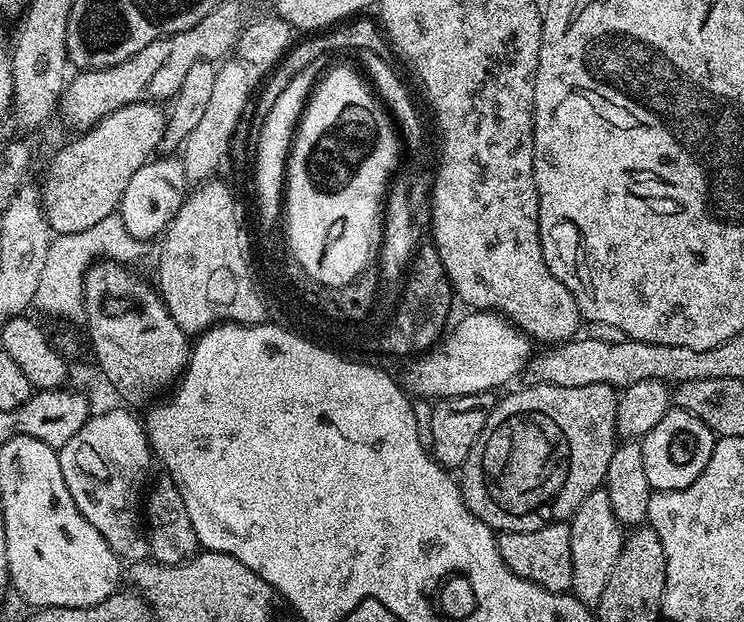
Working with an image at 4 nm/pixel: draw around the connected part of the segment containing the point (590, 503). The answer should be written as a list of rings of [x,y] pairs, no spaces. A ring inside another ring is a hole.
[[[603,487],[592,491],[578,506],[576,513],[570,518],[570,562],[574,565],[571,595],[578,602],[595,606],[602,598],[602,590],[606,590],[606,582],[610,582],[610,574],[614,574],[614,566],[624,549],[625,535],[620,520],[614,514],[614,506],[610,506],[610,498]]]

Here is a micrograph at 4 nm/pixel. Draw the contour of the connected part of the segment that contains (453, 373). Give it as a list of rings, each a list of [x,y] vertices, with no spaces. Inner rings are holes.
[[[472,310],[467,314],[469,316],[462,317],[453,332],[451,329],[439,344],[429,348],[415,361],[412,388],[418,395],[443,398],[492,392],[525,371],[534,352],[534,344],[529,337],[495,312]]]

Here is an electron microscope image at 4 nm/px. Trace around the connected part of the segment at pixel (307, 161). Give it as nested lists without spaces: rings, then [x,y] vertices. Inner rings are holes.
[[[336,68],[332,73],[330,72],[315,85],[300,118],[299,127],[292,141],[291,153],[287,160],[286,187],[283,190],[282,209],[288,216],[290,236],[286,239],[287,247],[289,249],[292,247],[292,256],[305,268],[307,279],[311,280],[313,276],[320,276],[324,280],[323,287],[325,289],[335,288],[347,276],[352,276],[355,271],[364,276],[369,271],[368,263],[371,265],[377,259],[380,243],[384,236],[385,196],[389,190],[389,183],[402,160],[402,143],[397,129],[393,127],[394,120],[387,111],[382,110],[381,101],[374,95],[373,89],[367,83],[364,85],[362,81],[356,80],[355,74],[348,68]]]

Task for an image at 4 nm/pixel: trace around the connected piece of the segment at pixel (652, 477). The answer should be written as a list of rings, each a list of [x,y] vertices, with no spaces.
[[[673,407],[642,438],[642,458],[646,466],[646,478],[653,490],[669,492],[670,490],[682,490],[706,470],[706,462],[710,462],[710,454],[714,454],[714,446],[718,437],[716,433],[706,426],[694,414],[684,412],[678,407]]]

